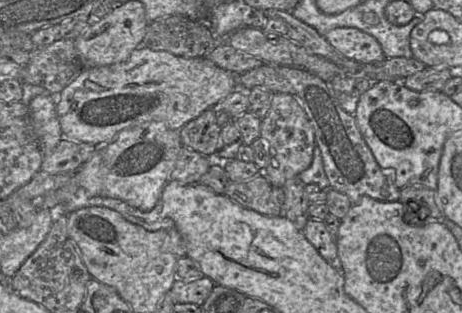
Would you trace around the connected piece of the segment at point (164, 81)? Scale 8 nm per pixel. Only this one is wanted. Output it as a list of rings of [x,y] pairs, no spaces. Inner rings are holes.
[[[140,45],[124,62],[109,66],[84,67],[62,90],[56,107],[61,130],[69,140],[89,143],[98,148],[111,142],[123,129],[150,121],[162,121],[169,129],[179,132],[185,124],[212,108],[236,88],[236,75],[218,67],[205,56],[185,58]]]

